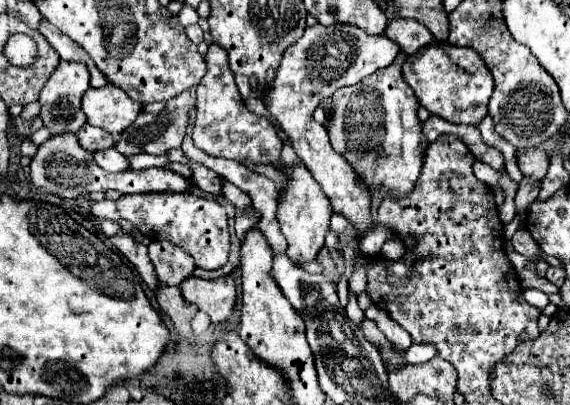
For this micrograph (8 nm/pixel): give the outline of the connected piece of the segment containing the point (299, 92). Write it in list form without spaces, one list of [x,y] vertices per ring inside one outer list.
[[[314,23],[306,27],[304,35],[284,51],[282,63],[276,71],[276,81],[268,95],[264,95],[264,103],[270,115],[280,123],[298,157],[322,185],[334,211],[342,213],[362,231],[360,251],[368,255],[378,255],[384,241],[392,239],[392,231],[388,227],[376,227],[370,223],[370,193],[364,191],[360,183],[356,183],[354,169],[348,167],[348,163],[332,149],[324,125],[316,123],[312,113],[322,103],[322,99],[330,97],[336,89],[354,85],[372,75],[376,69],[392,65],[398,53],[400,47],[396,47],[396,43],[384,35],[368,35],[366,31],[360,31],[358,27],[346,23],[334,23],[332,27]]]

